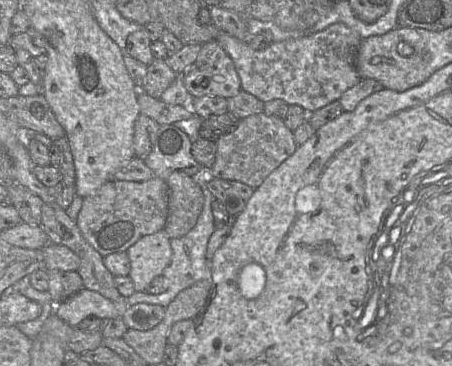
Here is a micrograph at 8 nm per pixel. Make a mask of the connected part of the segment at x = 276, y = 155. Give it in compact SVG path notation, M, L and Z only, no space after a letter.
M264 112L240 119L237 125L217 141L216 160L206 176L239 181L257 189L285 160L292 156L297 144L293 131L281 118L267 116Z

